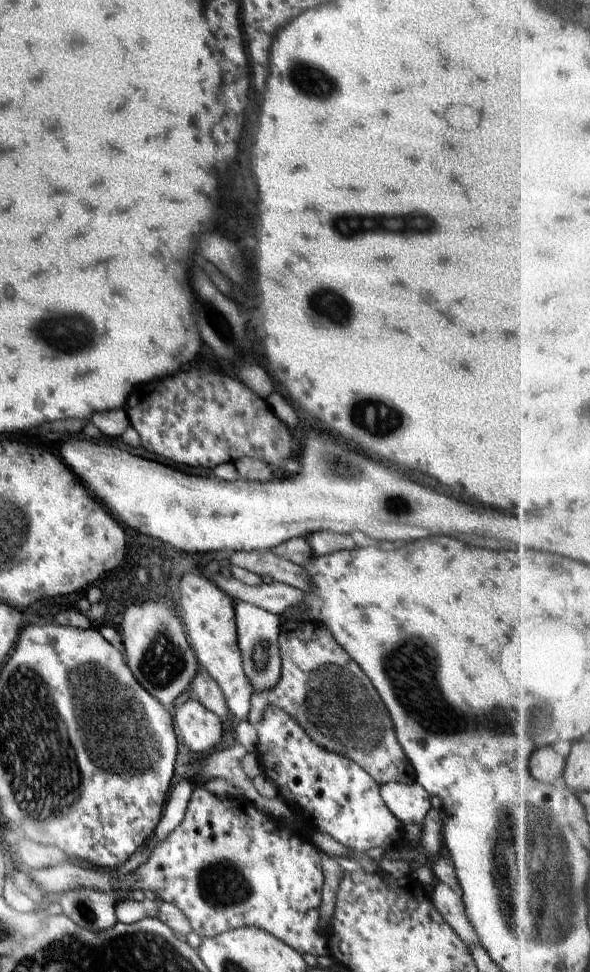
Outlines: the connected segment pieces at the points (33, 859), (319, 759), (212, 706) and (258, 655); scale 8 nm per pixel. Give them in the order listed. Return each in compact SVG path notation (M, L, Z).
M24 838L22 842L18 842L18 850L14 852L14 846L11 846L13 850L14 857L18 860L22 860L22 863L26 866L32 868L32 870L42 870L44 866L52 866L52 864L62 864L64 860L68 862L68 856L62 852L62 850L58 850L58 848L54 848L54 846L42 846L42 844L36 844L36 842L32 842L32 840L28 840L28 838Z
M268 706L262 714L262 720L254 724L254 728L258 736L254 752L259 757L261 774L276 785L279 796L310 825L311 829L329 834L346 848L362 852L372 848L390 851L404 846L406 842L404 825L386 808L380 796L380 785L350 758L318 746L292 717L276 706Z
M200 668L192 679L190 689L194 699L202 703L206 710L210 710L220 718L228 716L224 695L218 683L208 674L204 668Z
M240 601L234 604L234 608L242 666L244 666L246 678L252 686L252 694L272 690L278 684L280 670L282 670L280 668L281 658L278 648L282 621L276 614L248 602Z

